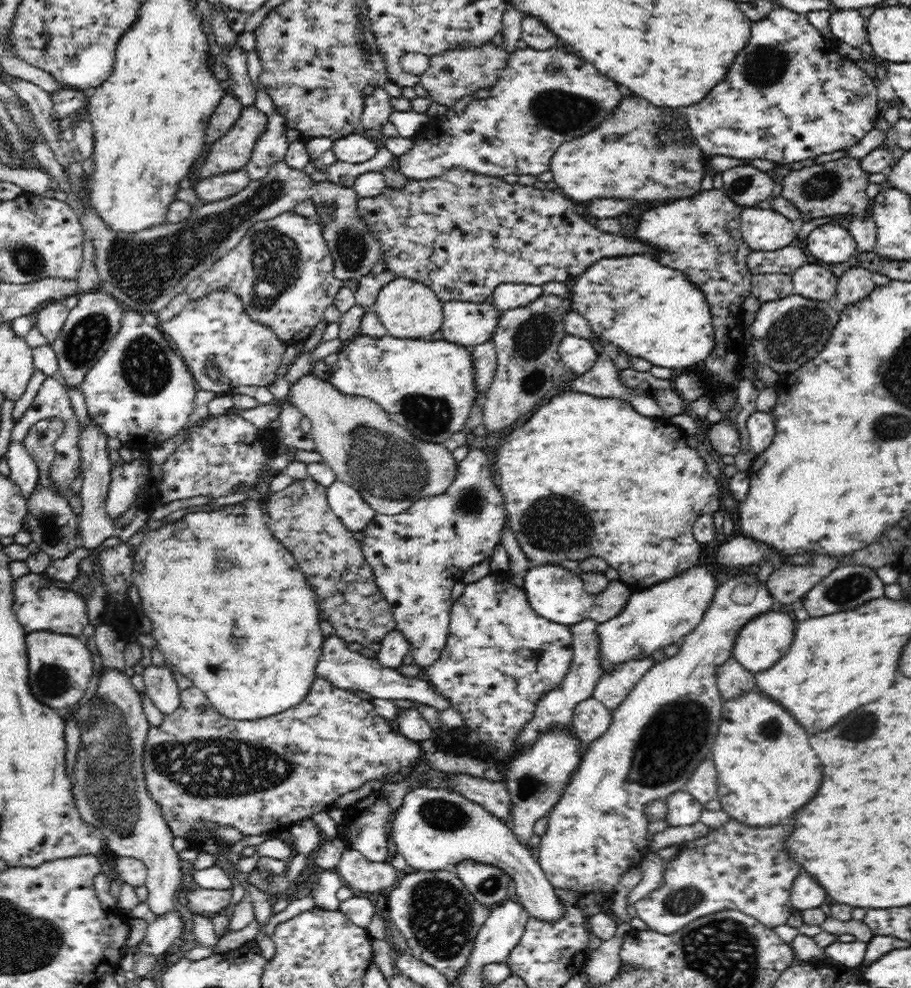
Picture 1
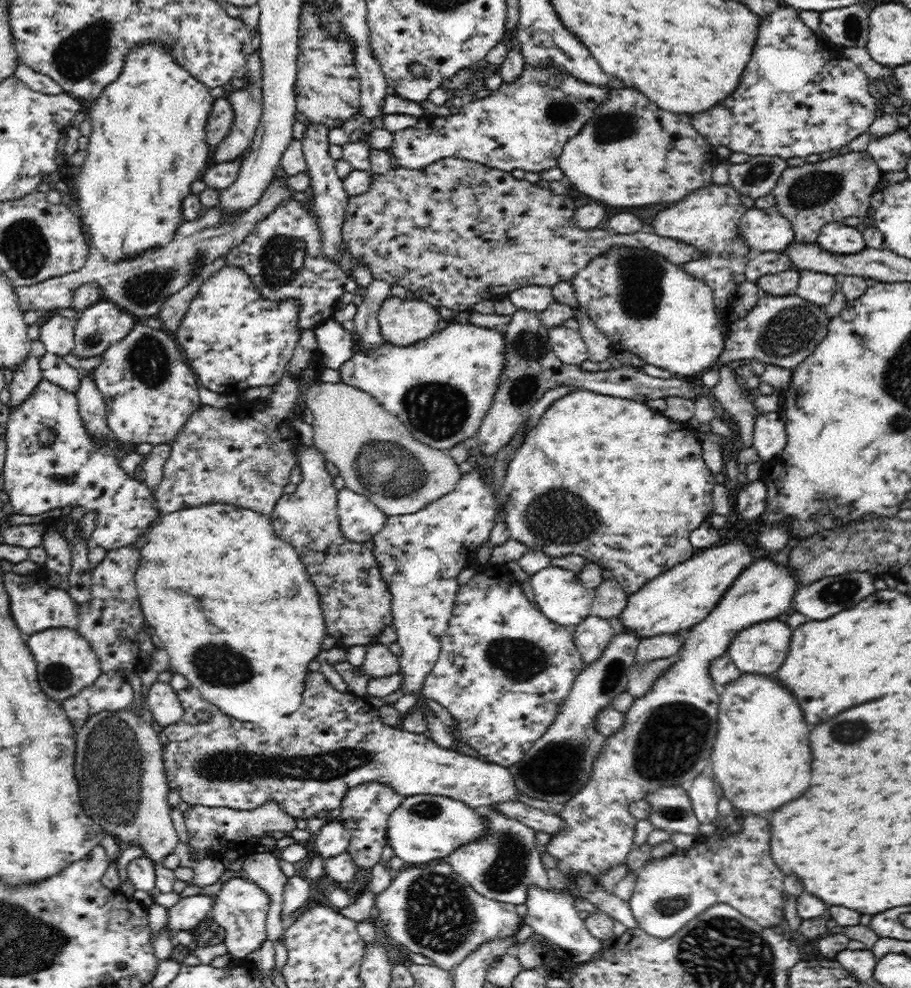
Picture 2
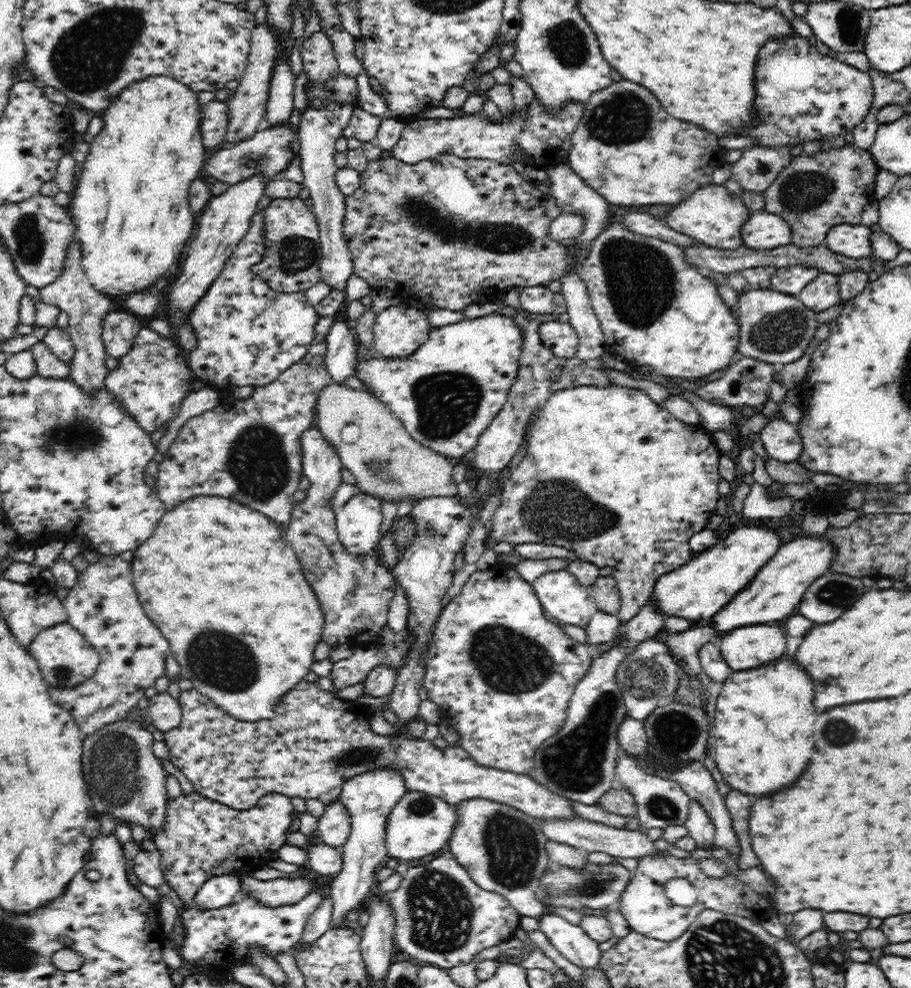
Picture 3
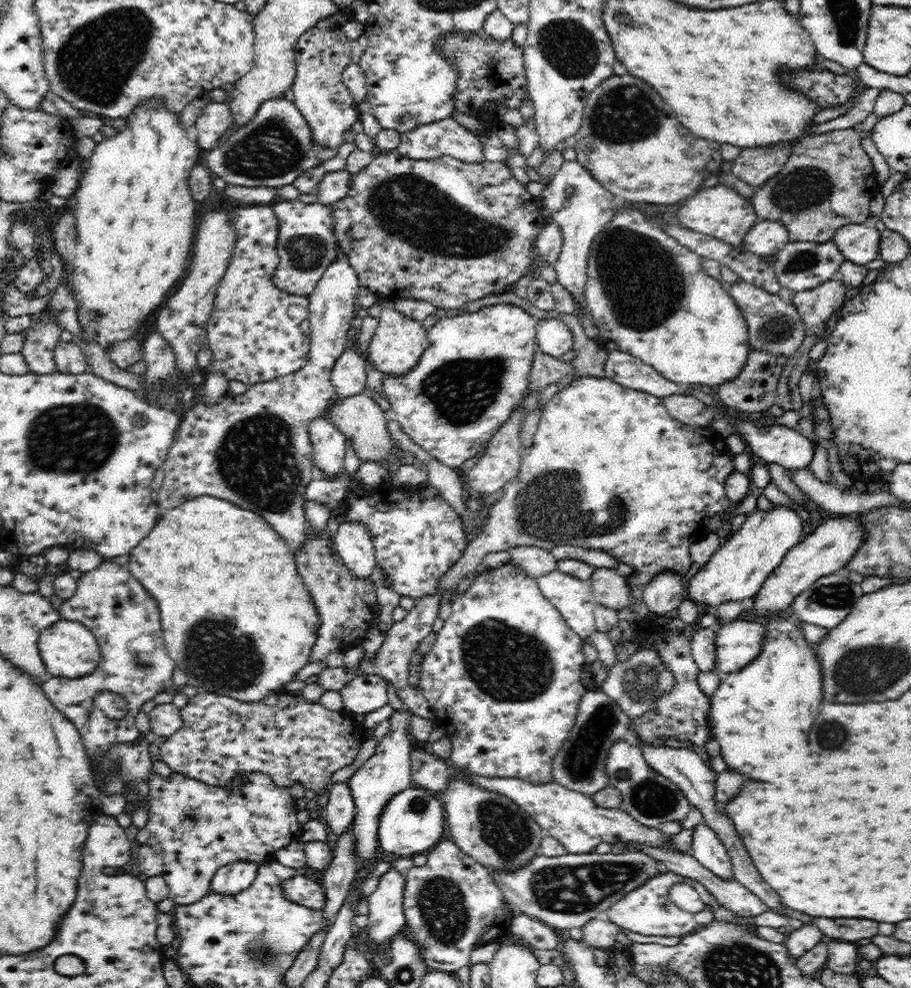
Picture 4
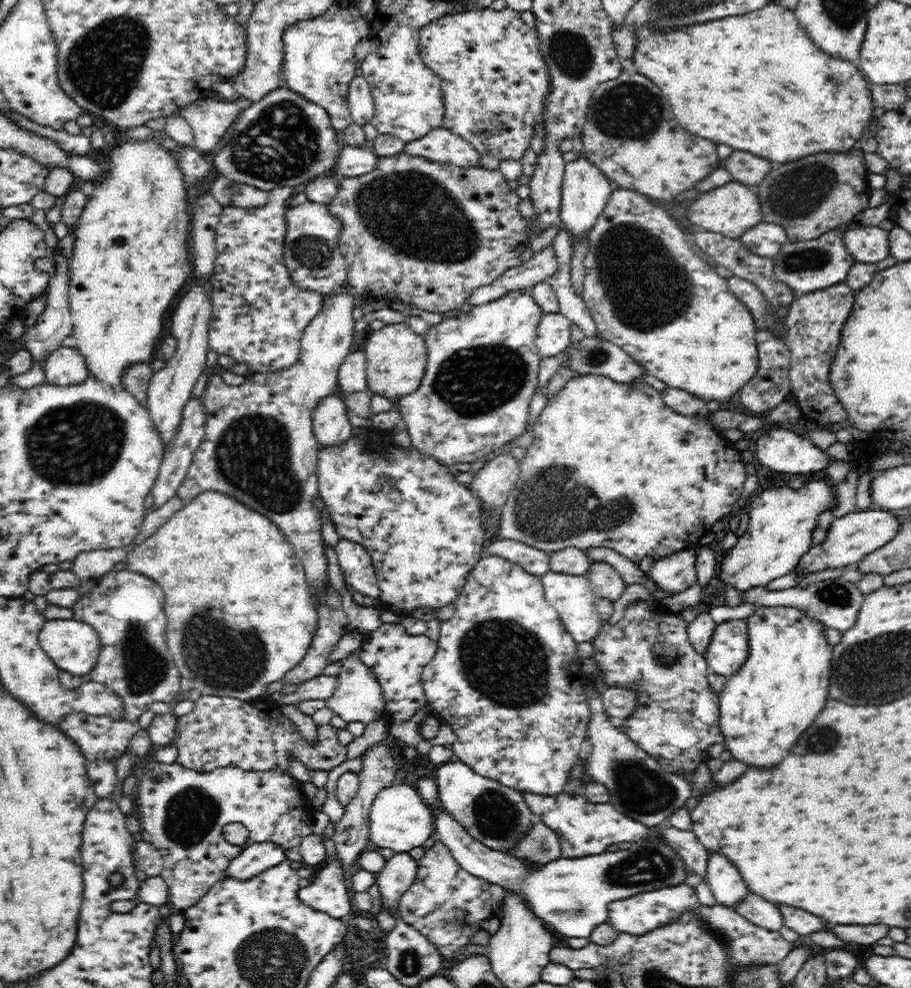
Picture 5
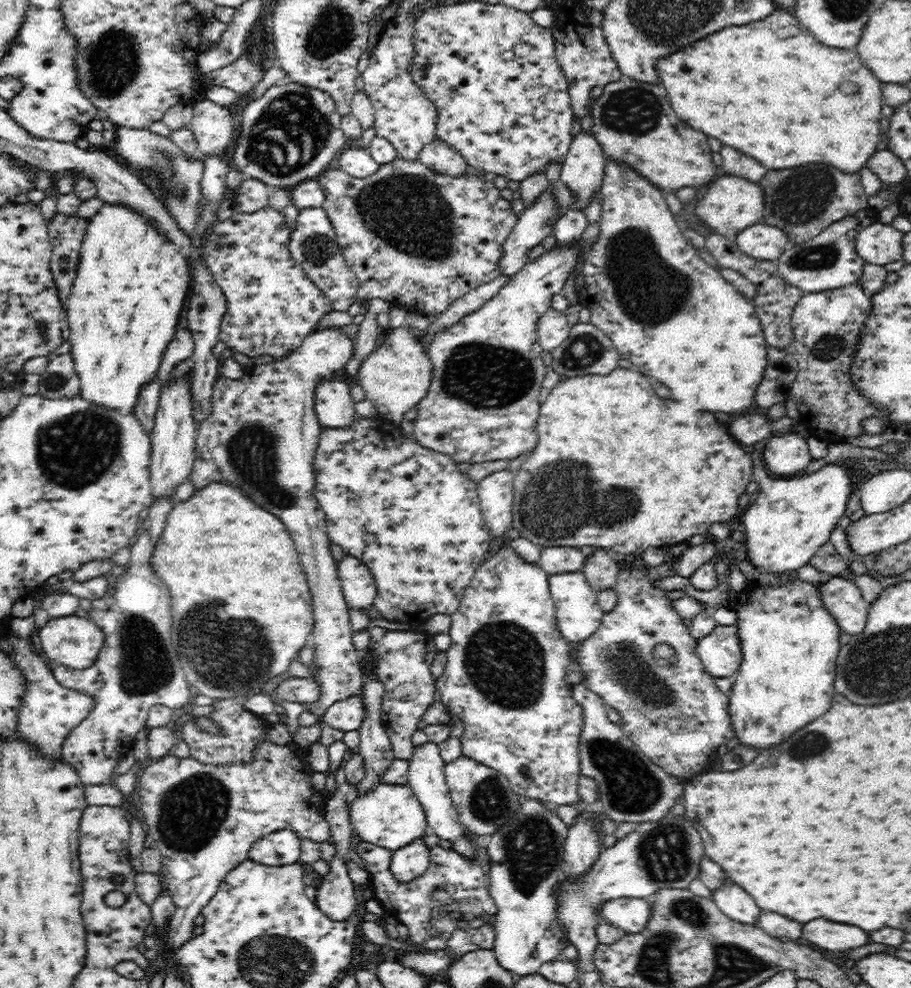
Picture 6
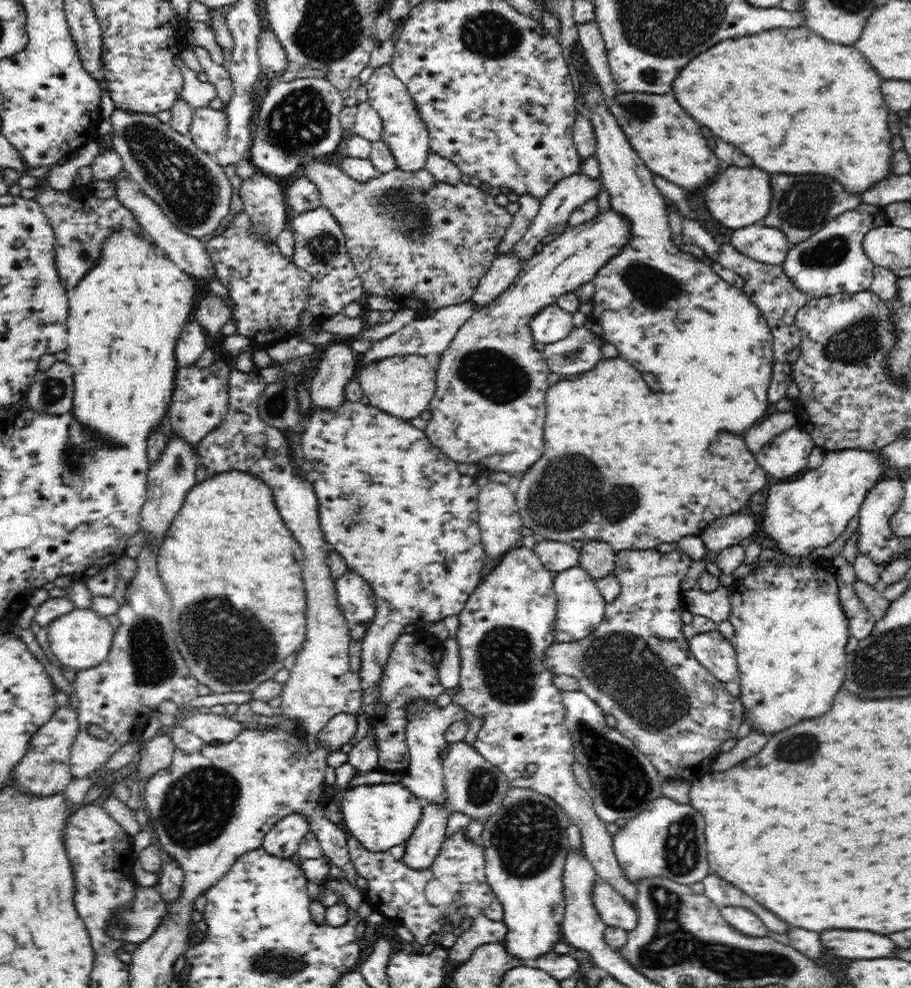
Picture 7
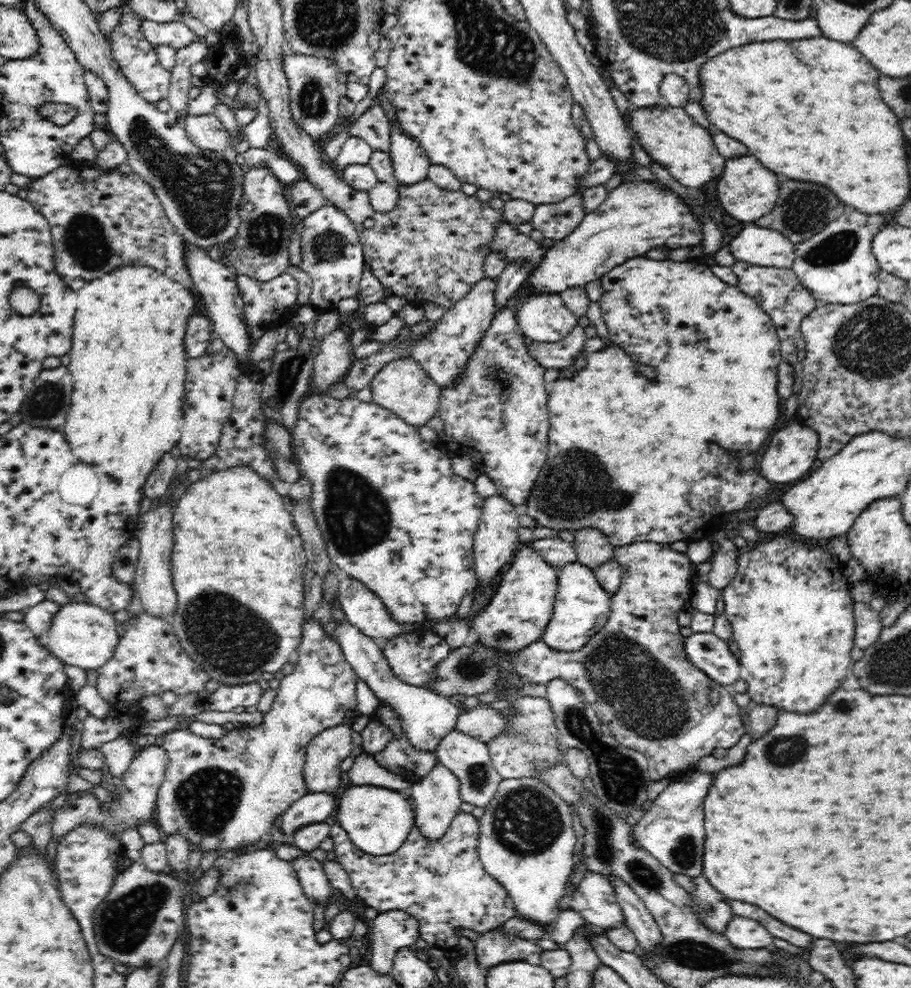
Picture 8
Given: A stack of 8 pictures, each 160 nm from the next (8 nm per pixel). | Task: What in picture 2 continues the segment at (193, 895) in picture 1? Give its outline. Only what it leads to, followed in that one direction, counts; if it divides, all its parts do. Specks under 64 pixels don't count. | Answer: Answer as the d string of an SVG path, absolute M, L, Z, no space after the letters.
M238 867L232 875L222 883L214 908L211 910L212 922L224 928L224 944L228 954L239 960L246 960L249 954L258 951L267 938L267 910L269 909L270 895L257 884L245 879L245 876L236 875Z

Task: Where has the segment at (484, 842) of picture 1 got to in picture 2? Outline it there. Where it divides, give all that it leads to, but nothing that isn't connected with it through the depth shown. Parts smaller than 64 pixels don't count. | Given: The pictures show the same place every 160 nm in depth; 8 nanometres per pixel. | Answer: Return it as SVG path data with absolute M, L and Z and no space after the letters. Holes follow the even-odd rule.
M431 794L406 796L387 822L388 845L394 854L410 864L445 859L458 846L478 840L486 832L486 823L477 809L462 801ZM532 887L526 901L528 914L522 919L522 925L529 925L534 933L540 934L552 945L564 949L572 962L585 963L592 960L594 954L602 949L602 943L586 928L584 920L576 911L576 901L568 895L554 892L553 889Z

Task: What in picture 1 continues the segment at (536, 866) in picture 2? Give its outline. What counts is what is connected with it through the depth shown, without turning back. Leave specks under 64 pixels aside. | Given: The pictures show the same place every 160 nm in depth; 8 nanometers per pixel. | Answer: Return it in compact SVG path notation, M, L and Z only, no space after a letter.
M466 859L455 864L453 869L480 904L494 904L507 898L512 877L495 864Z

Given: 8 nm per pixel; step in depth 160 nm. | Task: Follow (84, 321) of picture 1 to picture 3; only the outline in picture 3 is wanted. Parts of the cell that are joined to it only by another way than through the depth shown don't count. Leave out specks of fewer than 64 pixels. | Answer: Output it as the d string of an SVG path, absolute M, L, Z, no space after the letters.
M110 311L103 322L102 340L105 352L112 358L122 358L131 348L142 328L140 321L123 311Z

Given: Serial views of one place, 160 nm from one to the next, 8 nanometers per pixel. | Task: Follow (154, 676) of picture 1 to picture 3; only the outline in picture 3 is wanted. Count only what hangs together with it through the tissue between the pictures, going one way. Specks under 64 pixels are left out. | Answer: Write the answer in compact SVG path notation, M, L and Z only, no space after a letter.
M158 693L149 699L148 721L162 732L175 729L181 721L181 708L168 693Z

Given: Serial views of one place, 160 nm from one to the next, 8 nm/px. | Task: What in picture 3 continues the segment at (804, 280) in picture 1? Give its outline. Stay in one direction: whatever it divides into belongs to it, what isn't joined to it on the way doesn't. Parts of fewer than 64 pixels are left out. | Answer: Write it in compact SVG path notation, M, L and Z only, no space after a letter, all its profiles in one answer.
M820 273L798 294L798 298L802 301L804 307L808 307L810 311L815 313L828 310L830 306L839 304L841 296L838 275Z

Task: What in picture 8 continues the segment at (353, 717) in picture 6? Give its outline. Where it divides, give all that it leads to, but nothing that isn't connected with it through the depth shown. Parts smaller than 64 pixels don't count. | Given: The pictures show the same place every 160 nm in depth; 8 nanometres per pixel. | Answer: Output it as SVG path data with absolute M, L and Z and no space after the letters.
M350 723L327 728L306 748L303 778L310 793L338 792L342 782L340 764L354 748Z

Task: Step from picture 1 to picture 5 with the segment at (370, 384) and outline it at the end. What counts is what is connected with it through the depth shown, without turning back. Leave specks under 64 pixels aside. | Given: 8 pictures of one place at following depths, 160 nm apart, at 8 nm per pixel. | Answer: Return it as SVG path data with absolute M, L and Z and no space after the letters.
M516 290L508 292L508 295L502 296L498 300L492 300L486 304L475 306L467 313L459 313L456 316L448 317L440 322L438 325L429 327L423 333L423 337L427 346L427 365L426 372L424 373L422 382L419 389L413 392L408 397L402 397L398 402L398 410L402 415L403 428L406 428L410 434L411 444L420 452L433 456L442 464L450 468L467 468L470 463L476 462L478 458L496 453L505 444L513 446L514 440L520 438L524 432L527 431L528 424L528 408L530 400L534 391L539 388L538 386L538 363L541 359L541 354L536 346L535 340L537 337L537 326L540 324L541 316L544 314L542 307L534 300L532 294L528 290Z

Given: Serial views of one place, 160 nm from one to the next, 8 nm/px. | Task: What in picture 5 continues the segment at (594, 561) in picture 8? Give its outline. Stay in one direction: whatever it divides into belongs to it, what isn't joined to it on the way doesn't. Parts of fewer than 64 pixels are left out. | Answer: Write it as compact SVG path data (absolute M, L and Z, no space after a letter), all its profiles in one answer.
M604 561L592 563L585 576L597 596L603 596L612 601L618 600L628 586L620 573Z

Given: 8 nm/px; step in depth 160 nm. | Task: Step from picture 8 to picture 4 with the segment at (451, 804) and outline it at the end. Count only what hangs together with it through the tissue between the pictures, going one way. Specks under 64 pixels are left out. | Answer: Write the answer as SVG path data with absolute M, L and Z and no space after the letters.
M392 866L378 878L377 888L368 901L368 936L376 944L384 944L405 924L403 913L406 875Z

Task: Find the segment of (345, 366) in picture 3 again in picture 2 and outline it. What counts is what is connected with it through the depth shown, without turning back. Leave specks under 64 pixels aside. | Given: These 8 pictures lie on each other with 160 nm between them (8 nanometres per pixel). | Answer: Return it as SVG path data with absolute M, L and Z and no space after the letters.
M334 318L315 326L320 360L325 368L339 368L355 353L354 335Z

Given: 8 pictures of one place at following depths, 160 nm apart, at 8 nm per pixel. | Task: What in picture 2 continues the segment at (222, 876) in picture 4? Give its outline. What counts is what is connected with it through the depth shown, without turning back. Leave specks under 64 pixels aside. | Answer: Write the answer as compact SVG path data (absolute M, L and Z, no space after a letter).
M197 893L182 897L177 904L168 908L170 932L186 930L191 932L214 908L217 894Z

